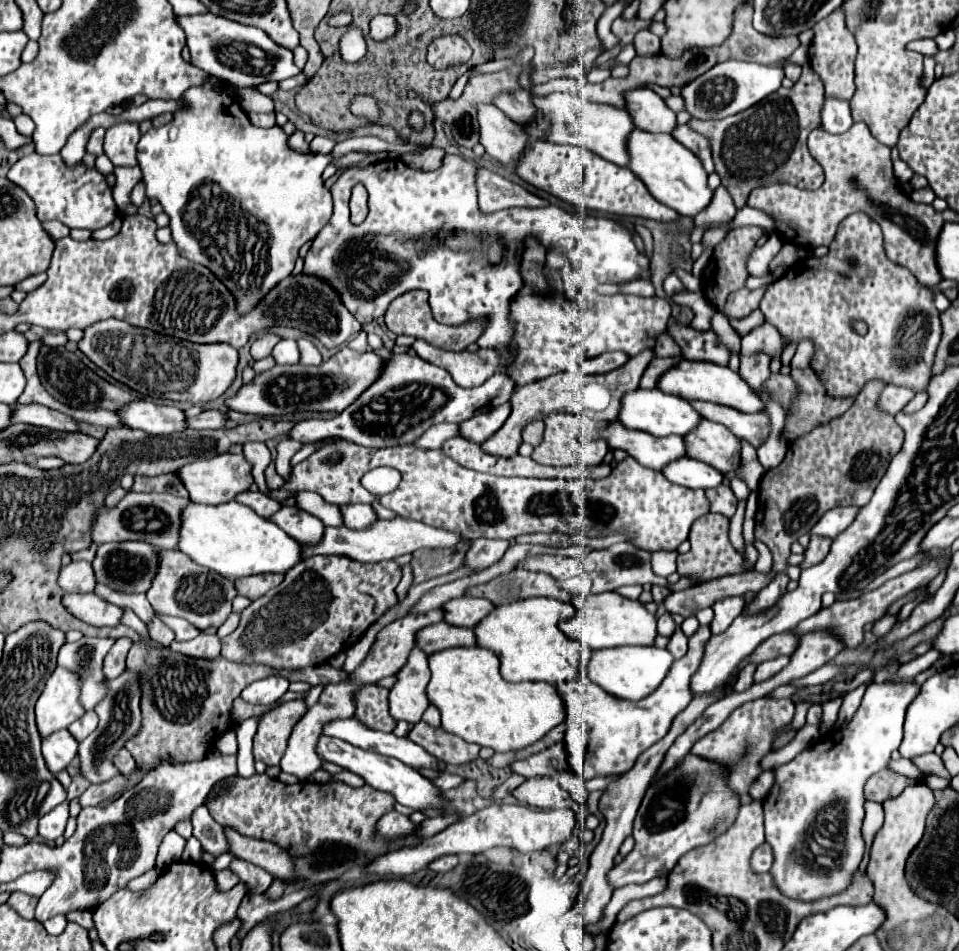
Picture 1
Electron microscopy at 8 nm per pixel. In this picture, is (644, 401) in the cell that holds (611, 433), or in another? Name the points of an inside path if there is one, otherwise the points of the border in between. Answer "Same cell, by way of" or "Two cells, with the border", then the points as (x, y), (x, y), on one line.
Two cells, with the border (617, 420), (621, 421), (629, 429), (636, 429), (637, 431), (650, 433), (657, 437), (683, 437)

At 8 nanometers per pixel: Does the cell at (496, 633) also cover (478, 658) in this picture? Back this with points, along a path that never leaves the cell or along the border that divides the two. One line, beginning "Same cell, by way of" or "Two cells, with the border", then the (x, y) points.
Two cells, with the border (476, 644), (479, 647), (493, 651), (497, 655), (500, 661), (500, 672), (505, 681), (515, 683), (521, 681), (540, 681), (555, 686)

